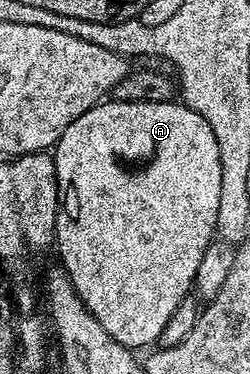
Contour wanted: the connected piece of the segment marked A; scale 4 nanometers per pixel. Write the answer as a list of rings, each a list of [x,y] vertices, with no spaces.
[[[103,100],[88,108],[84,116],[76,116],[52,147],[52,157],[58,177],[58,222],[54,225],[54,242],[58,246],[57,261],[68,272],[80,300],[100,320],[100,325],[112,340],[131,348],[153,347],[159,341],[164,326],[173,312],[194,289],[196,268],[204,260],[204,252],[216,238],[216,212],[220,209],[220,148],[216,144],[216,132],[208,128],[208,120],[200,112],[192,112],[178,100],[169,102],[116,102]]]

